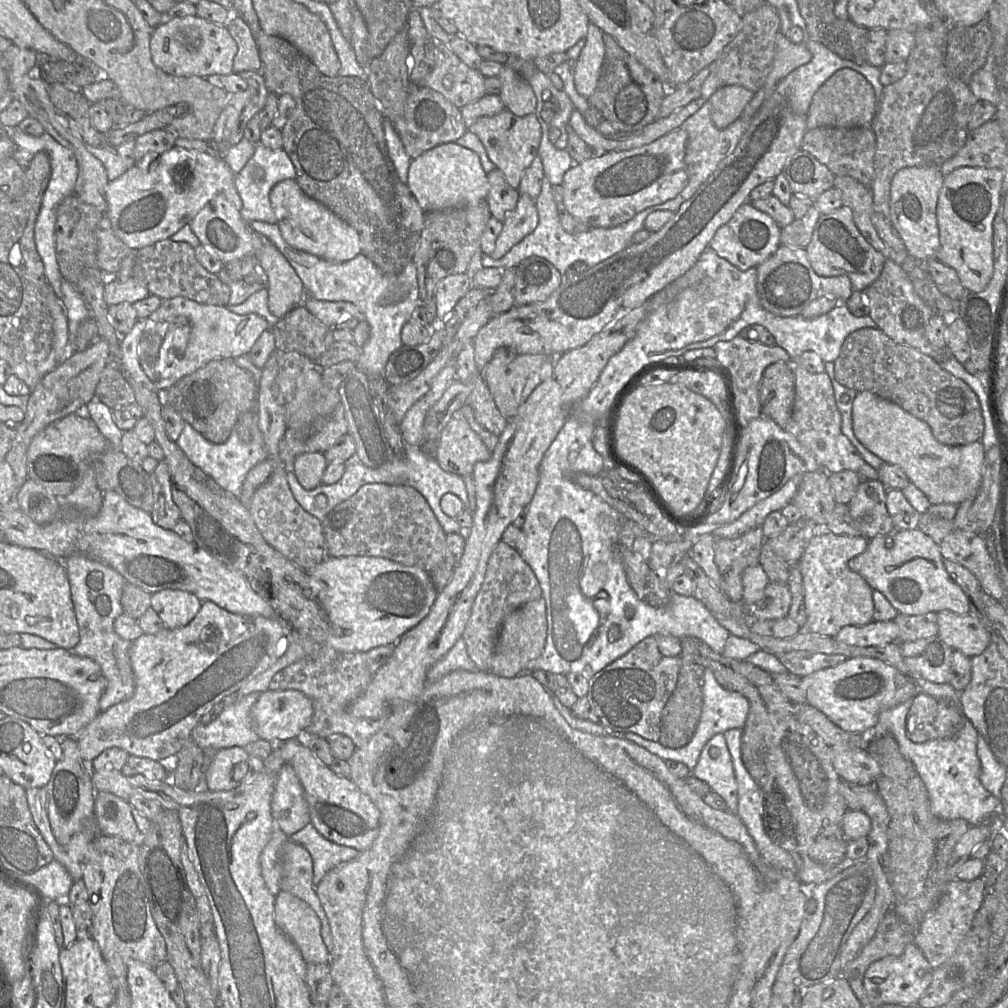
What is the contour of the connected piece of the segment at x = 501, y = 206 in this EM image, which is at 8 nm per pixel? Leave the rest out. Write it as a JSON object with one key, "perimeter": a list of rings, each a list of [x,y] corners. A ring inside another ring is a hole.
{"perimeter":[[[496,168],[487,174],[489,193],[486,201],[491,216],[503,222],[516,208],[520,193],[510,187]]]}

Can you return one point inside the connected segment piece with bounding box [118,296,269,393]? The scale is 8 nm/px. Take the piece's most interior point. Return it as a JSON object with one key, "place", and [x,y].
{"place":[182,335]}

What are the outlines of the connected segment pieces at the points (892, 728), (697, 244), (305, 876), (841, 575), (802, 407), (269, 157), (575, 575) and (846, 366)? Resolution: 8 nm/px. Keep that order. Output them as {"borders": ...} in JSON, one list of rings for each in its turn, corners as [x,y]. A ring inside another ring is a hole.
{"borders":[[[[911,700],[900,703],[890,709],[882,711],[878,716],[878,722],[867,733],[867,740],[874,741],[885,735],[891,735],[897,741],[900,753],[909,760],[922,781],[929,796],[931,812],[943,820],[964,819],[970,825],[985,823],[993,814],[999,812],[1001,799],[988,792],[979,780],[981,765],[977,756],[978,731],[965,716],[963,725],[952,737],[945,739],[929,740],[924,743],[914,743],[906,735],[906,715],[911,706]]],[[[780,31],[775,39],[773,65],[764,83],[765,99],[758,112],[738,142],[734,151],[723,159],[714,173],[697,189],[694,195],[683,202],[673,217],[658,231],[643,242],[631,244],[607,260],[589,267],[575,277],[564,277],[561,285],[544,301],[529,305],[515,305],[509,311],[493,316],[473,340],[475,363],[480,371],[493,359],[496,349],[502,346],[513,348],[518,355],[544,354],[557,357],[582,347],[621,314],[633,310],[669,283],[688,271],[709,248],[716,231],[726,224],[736,210],[749,200],[750,192],[768,180],[774,180],[791,157],[801,150],[801,142],[807,129],[806,115],[794,113],[787,99],[777,92],[777,85],[796,68],[807,64],[812,58],[806,44],[792,43]]],[[[287,840],[283,845],[283,871],[281,890],[306,902],[321,923],[321,936],[329,953],[333,950],[333,937],[326,913],[321,906],[313,884],[313,861],[302,845]]],[[[819,529],[808,535],[799,562],[806,612],[803,629],[820,636],[835,637],[845,626],[863,626],[873,621],[873,589],[861,575],[848,567],[850,559],[865,551],[868,541],[862,535],[836,535],[827,529]]],[[[793,366],[793,372],[795,399],[792,416],[785,430],[813,454],[821,469],[827,473],[844,470],[858,472],[865,461],[841,431],[841,414],[836,406],[834,390],[828,374],[810,373],[799,366]]],[[[261,143],[257,144],[253,156],[234,177],[234,184],[243,204],[240,213],[248,224],[253,220],[277,223],[270,202],[270,192],[277,183],[288,179],[296,179],[296,171],[286,152],[282,148],[270,150]]],[[[542,460],[539,468],[539,483],[527,507],[525,523],[522,527],[525,544],[517,551],[531,567],[541,586],[542,598],[546,603],[547,637],[542,654],[530,662],[527,671],[523,673],[532,673],[536,670],[563,675],[578,673],[589,680],[608,664],[625,655],[641,640],[657,634],[672,635],[679,639],[686,636],[696,637],[713,651],[739,661],[745,661],[760,650],[760,647],[749,639],[730,634],[694,596],[671,593],[668,604],[659,608],[641,601],[631,588],[618,557],[617,545],[620,543],[622,527],[627,521],[632,520],[627,519],[592,491],[580,487],[575,482],[574,476],[582,473],[581,471],[569,472],[569,468],[559,469],[552,470],[550,475],[544,474],[547,472],[545,466],[546,463]],[[597,563],[606,565],[605,582],[593,576],[592,569]]],[[[862,328],[848,335],[834,361],[836,380],[858,392],[869,391],[889,400],[914,417],[926,422],[935,439],[945,445],[959,446],[980,441],[984,433],[984,418],[975,392],[961,379],[944,370],[940,363],[919,350],[898,344],[879,328]]]]}

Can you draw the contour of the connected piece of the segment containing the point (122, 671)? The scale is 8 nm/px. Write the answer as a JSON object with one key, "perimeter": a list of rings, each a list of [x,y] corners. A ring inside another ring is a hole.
{"perimeter":[[[76,554],[63,560],[69,580],[71,599],[79,628],[79,642],[71,650],[75,655],[88,657],[95,661],[101,668],[106,679],[106,687],[99,701],[100,712],[104,712],[111,706],[128,700],[134,693],[135,680],[130,662],[131,643],[121,638],[114,630],[114,615],[108,615],[108,619],[95,609],[96,599],[102,595],[99,592],[87,591],[85,586],[88,576],[95,576],[93,573],[100,573],[107,577],[98,559],[87,555]]]}

